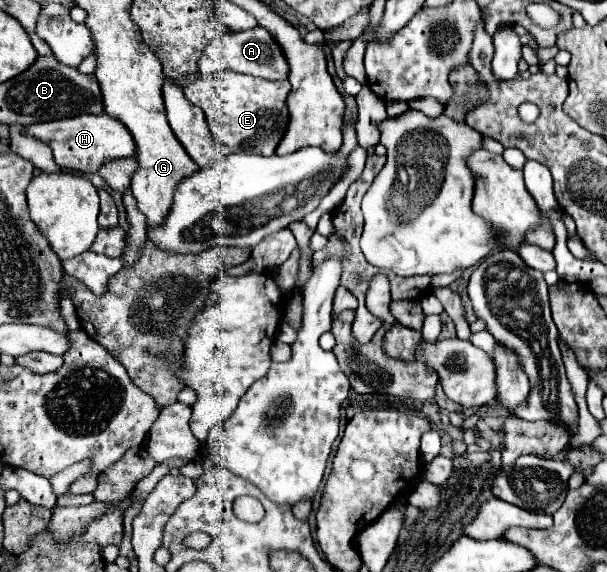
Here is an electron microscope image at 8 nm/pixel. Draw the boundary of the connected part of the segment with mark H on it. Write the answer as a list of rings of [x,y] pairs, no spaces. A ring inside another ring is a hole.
[[[105,112],[33,124],[27,126],[27,132],[53,148],[53,156],[59,168],[69,168],[83,174],[95,174],[101,164],[109,160],[135,158],[137,152],[137,146],[133,146],[133,136],[129,136],[129,128],[125,128],[125,124],[121,124],[119,120],[109,118]]]

